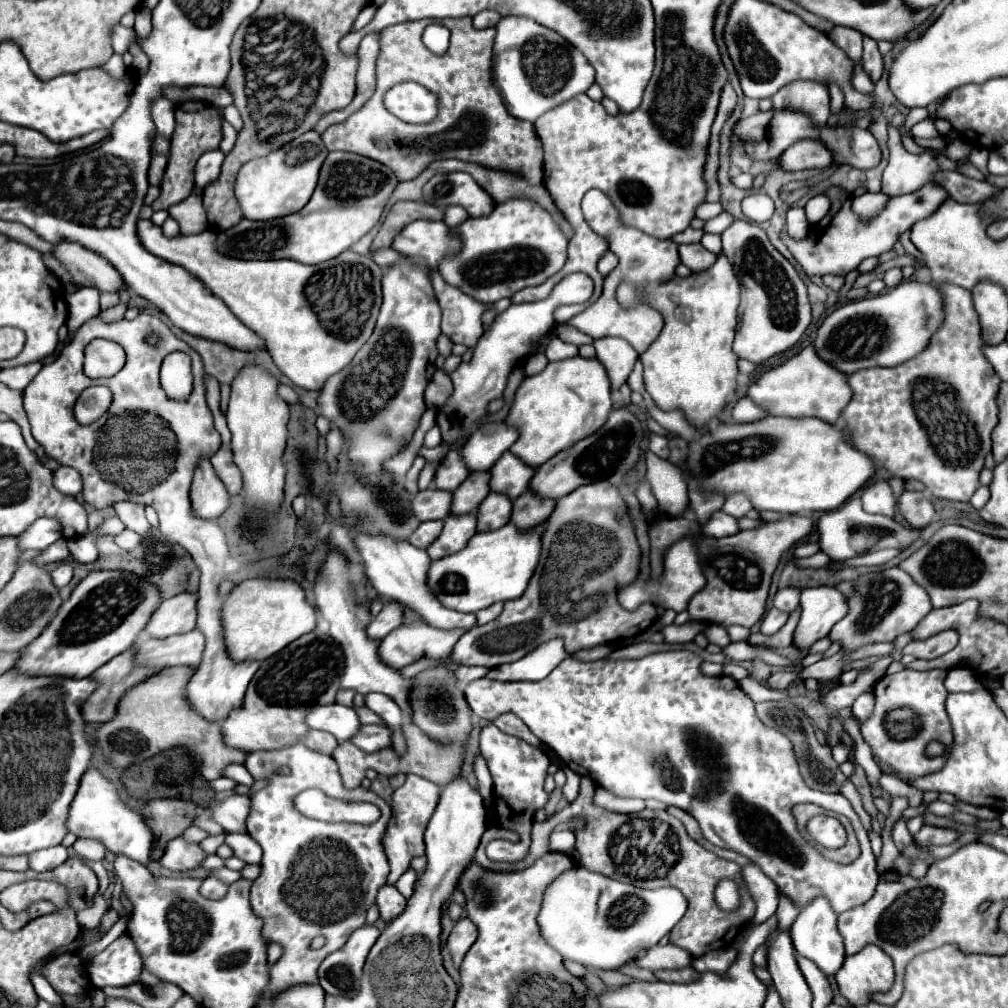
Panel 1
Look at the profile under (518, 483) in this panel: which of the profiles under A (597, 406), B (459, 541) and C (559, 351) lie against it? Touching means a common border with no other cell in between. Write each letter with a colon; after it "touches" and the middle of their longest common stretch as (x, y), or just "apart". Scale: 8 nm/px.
A: touches (521, 459)
B: apart
C: apart

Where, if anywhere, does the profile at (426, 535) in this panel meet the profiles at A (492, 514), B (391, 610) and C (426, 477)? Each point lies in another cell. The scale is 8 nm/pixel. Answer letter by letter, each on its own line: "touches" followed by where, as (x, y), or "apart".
A: apart
B: apart
C: apart

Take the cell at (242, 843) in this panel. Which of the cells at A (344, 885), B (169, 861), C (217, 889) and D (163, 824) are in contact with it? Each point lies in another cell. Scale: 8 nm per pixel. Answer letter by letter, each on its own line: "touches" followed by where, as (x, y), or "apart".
A: touches (259, 845)
B: apart
C: apart
D: apart

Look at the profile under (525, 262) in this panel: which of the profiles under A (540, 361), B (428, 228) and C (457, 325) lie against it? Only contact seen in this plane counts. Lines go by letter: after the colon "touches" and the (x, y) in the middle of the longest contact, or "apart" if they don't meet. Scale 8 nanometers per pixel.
A: apart
B: touches (452, 254)
C: touches (461, 289)

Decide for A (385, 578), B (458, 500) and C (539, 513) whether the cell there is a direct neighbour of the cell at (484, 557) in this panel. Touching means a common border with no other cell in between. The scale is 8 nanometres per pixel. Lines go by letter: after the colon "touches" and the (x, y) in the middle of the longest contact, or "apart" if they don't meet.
A: touches (437, 599)
B: apart
C: touches (525, 530)

